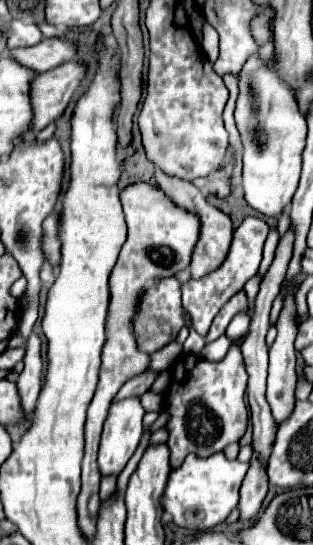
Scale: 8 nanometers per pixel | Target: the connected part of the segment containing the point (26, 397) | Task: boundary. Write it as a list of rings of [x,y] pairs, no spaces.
[[[33,330],[29,340],[25,342],[25,358],[23,358],[23,372],[17,378],[17,388],[21,396],[21,404],[25,410],[33,410],[37,404],[37,396],[41,392],[41,374],[43,374],[43,360],[41,360],[41,340]]]

